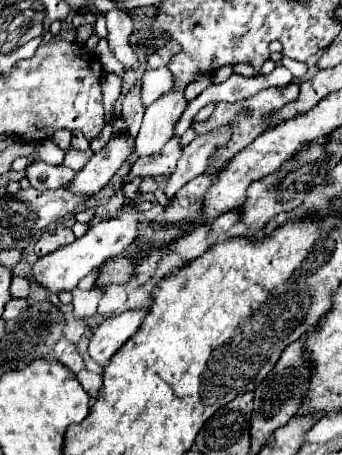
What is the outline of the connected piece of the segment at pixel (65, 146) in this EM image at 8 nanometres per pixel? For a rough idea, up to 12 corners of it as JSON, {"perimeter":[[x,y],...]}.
{"perimeter":[[57,130],[53,141],[65,152],[70,148],[71,132]]}

